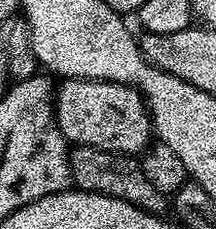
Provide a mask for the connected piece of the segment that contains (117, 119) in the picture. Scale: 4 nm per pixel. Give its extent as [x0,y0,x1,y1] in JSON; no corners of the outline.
[55,78,153,156]

